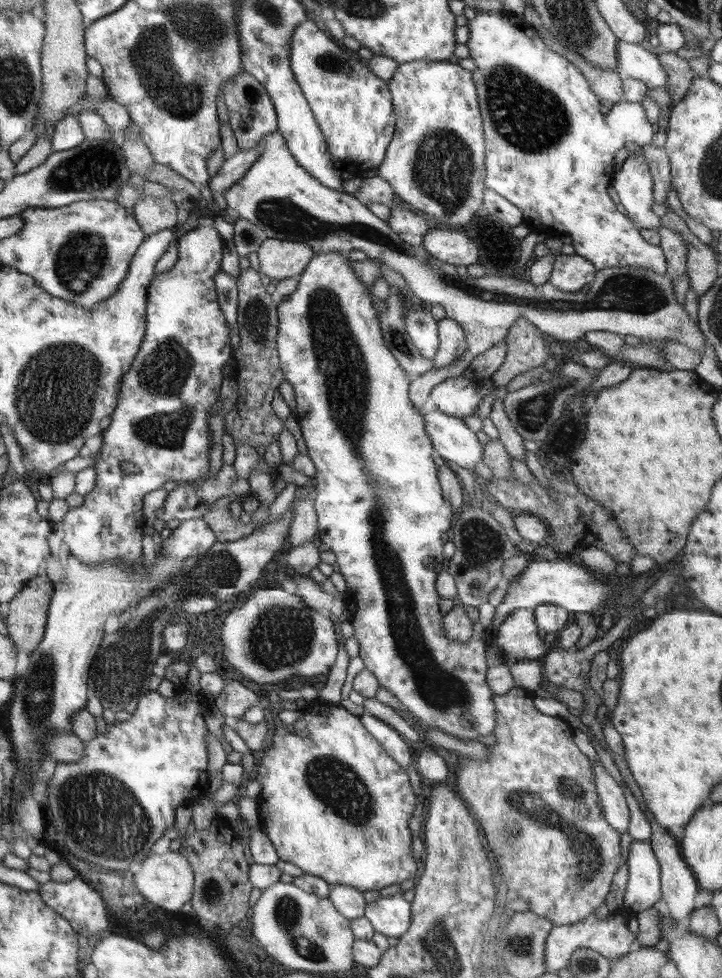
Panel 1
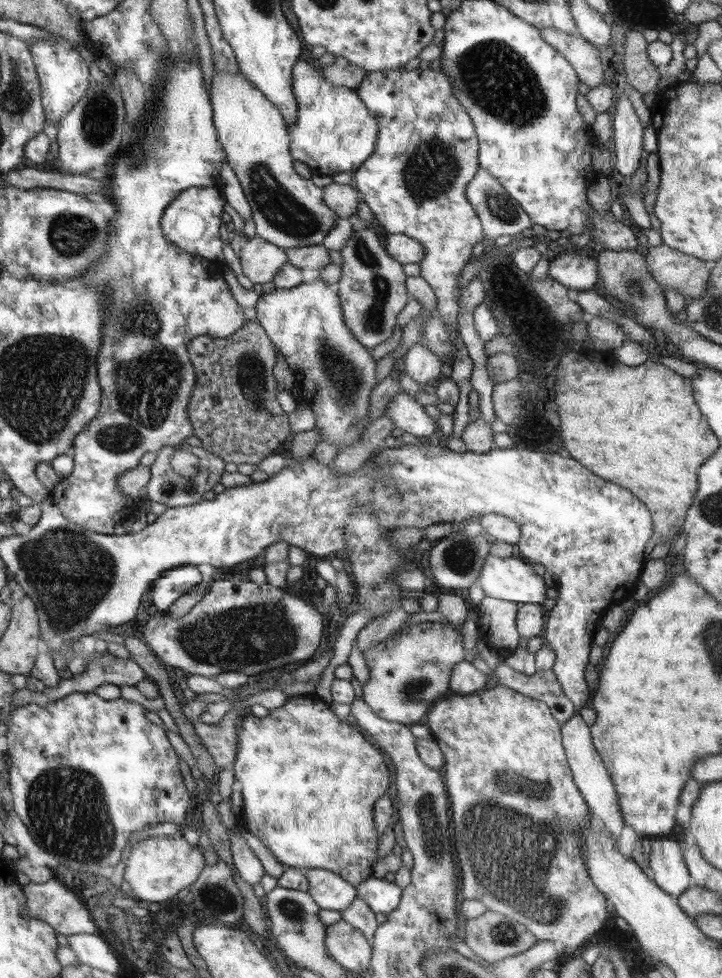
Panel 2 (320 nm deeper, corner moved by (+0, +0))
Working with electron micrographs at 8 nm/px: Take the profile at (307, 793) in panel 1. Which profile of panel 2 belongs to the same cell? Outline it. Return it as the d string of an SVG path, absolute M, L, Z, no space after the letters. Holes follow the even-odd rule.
M293 696L282 707L271 710L267 717L256 717L248 714L240 721L238 727L238 741L236 756L234 757L234 776L242 784L243 810L242 814L246 817L246 828L262 841L262 844L272 852L277 860L287 866L300 870L328 870L337 876L348 881L352 886L365 881L368 877L373 877L372 864L376 862L376 848L378 848L378 836L374 830L374 814L372 814L372 804L384 796L388 790L388 784L392 780L390 768L382 756L382 750L378 746L372 746L366 736L362 736L356 728L338 719L332 711L330 704L322 699L310 696Z

